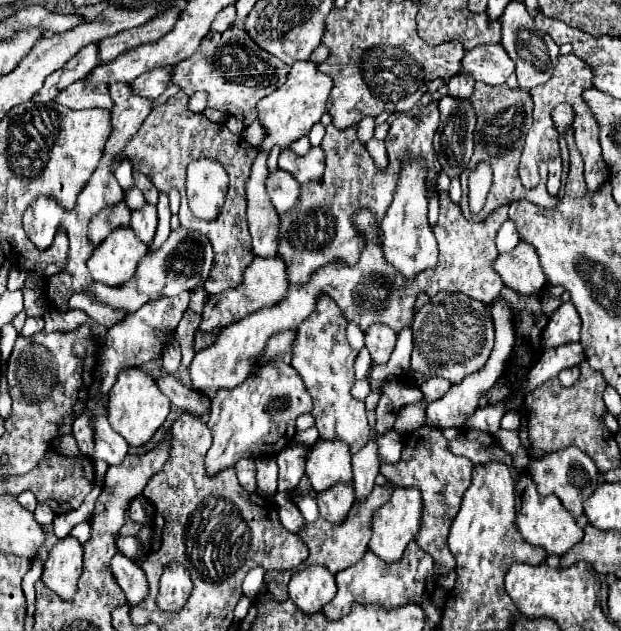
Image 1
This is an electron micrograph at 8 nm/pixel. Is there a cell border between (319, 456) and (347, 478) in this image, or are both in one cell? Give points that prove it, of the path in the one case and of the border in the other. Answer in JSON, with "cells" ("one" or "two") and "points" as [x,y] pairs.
{"cells":"one","points":[[334,467]]}

